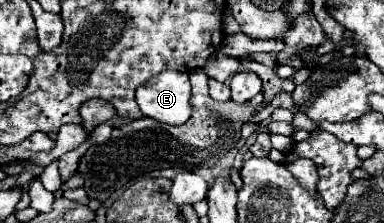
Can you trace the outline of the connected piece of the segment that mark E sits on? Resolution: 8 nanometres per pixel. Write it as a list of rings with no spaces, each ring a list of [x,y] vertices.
[[[167,70],[137,90],[141,112],[165,124],[183,124],[191,116],[191,84],[185,72]]]

